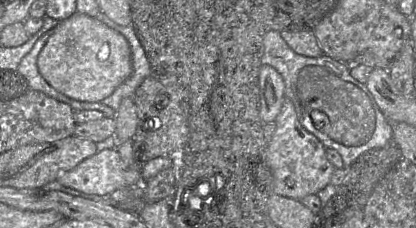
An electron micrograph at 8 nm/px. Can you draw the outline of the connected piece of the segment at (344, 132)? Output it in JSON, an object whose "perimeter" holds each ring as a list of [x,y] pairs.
{"perimeter":[[[269,31],[265,34],[261,62],[279,72],[285,83],[286,97],[292,101],[300,123],[315,135],[326,149],[334,149],[341,155],[343,167],[350,167],[363,153],[369,150],[393,143],[391,122],[378,107],[366,85],[351,76],[348,64],[334,60],[325,54],[320,57],[299,55],[287,45],[279,31]]]}

